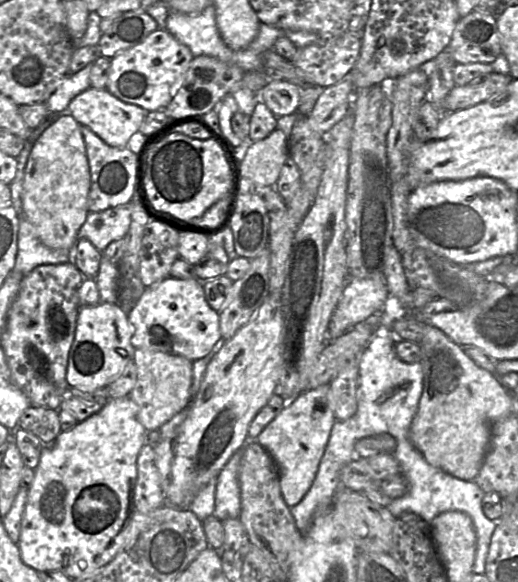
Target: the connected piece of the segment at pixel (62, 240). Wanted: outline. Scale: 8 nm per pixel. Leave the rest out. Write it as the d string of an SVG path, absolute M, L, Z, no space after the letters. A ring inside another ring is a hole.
M71 114L60 115L33 144L24 169L23 216L32 224L40 241L52 249L74 250L78 231L88 214L90 170L81 126Z

